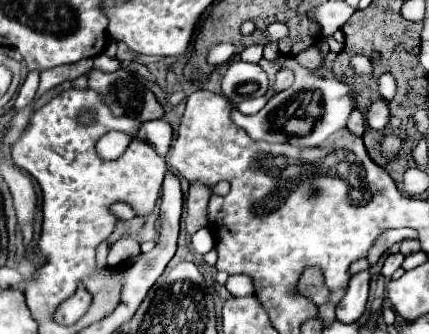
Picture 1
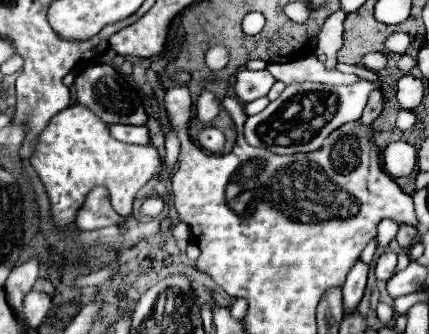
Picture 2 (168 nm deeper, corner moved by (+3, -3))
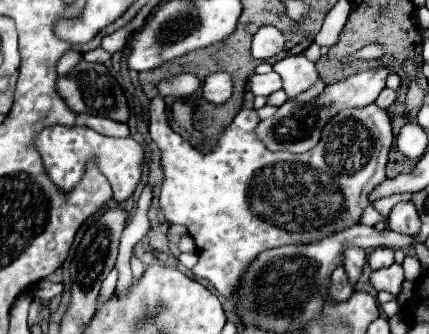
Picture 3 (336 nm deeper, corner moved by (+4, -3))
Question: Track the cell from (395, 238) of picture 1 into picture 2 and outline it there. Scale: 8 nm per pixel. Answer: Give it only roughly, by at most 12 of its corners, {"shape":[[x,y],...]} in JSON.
{"shape":[[390,218],[378,224],[378,246],[388,246],[398,224]]}

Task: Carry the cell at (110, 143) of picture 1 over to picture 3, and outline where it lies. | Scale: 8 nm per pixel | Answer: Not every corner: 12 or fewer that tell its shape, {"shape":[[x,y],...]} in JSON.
{"shape":[[87,116],[83,124],[105,136],[129,138],[127,124],[105,116]]}

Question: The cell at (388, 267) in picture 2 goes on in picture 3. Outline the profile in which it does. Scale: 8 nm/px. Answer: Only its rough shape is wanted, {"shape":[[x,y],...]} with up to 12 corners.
{"shape":[[375,248],[367,258],[371,270],[393,264],[391,248]]}

